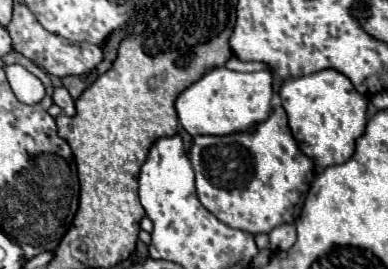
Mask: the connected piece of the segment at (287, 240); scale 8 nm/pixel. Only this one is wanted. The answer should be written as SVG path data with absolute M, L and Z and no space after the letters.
M283 223L283 225L275 227L269 233L269 239L271 239L271 251L287 251L287 249L291 249L293 243L295 243L295 239L297 239L295 225Z

